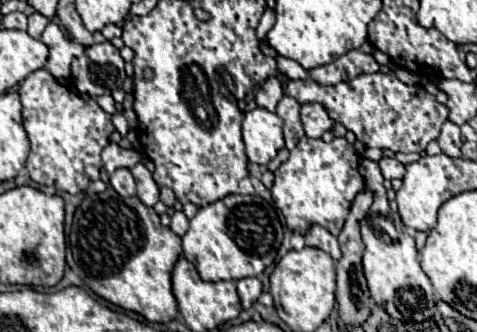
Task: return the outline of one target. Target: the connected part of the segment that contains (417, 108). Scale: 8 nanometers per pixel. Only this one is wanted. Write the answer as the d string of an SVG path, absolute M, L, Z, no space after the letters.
M360 74L350 82L320 86L314 80L290 80L284 92L300 104L324 104L330 118L342 122L356 138L370 148L388 148L392 152L422 152L428 142L436 140L442 124L448 120L448 108L422 86L406 86L394 74Z

